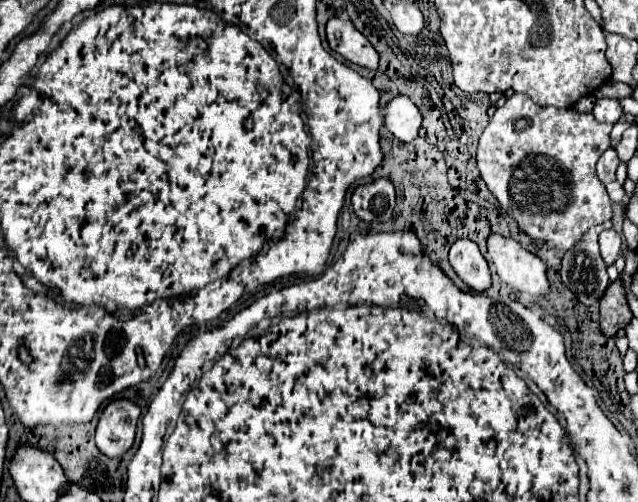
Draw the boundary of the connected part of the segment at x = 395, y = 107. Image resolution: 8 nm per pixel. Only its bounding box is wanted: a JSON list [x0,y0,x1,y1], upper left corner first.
[384,96,422,142]

